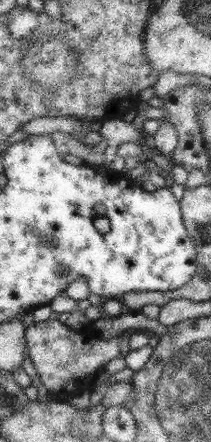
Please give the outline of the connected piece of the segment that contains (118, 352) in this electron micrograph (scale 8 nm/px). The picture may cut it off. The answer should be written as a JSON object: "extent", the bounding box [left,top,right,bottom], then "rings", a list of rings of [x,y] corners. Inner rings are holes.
{"extent":[26,319,131,399],"rings":[[[57,319],[33,322],[26,329],[26,339],[28,354],[39,373],[39,378],[48,389],[49,395],[55,399],[66,399],[77,392],[93,392],[93,379],[103,365],[111,360],[124,358],[131,351],[127,334],[107,340],[95,334],[83,336],[79,330],[66,326]]]}

